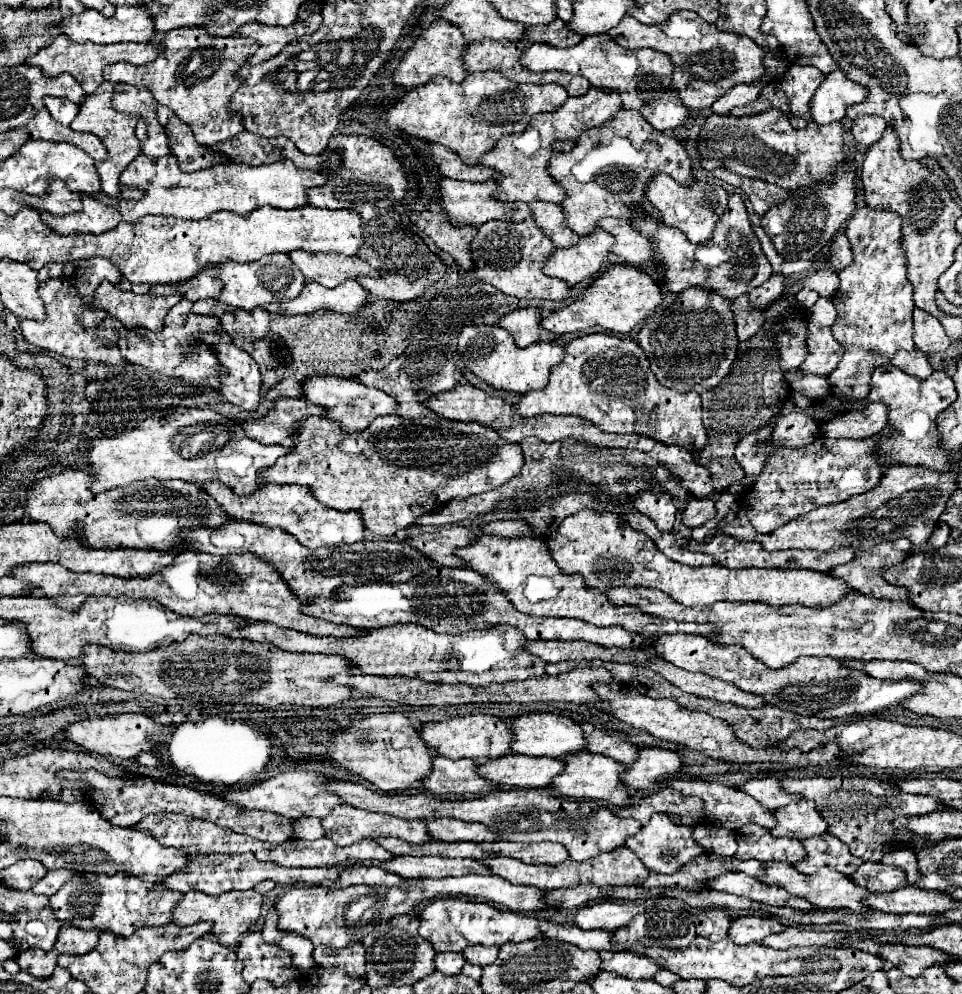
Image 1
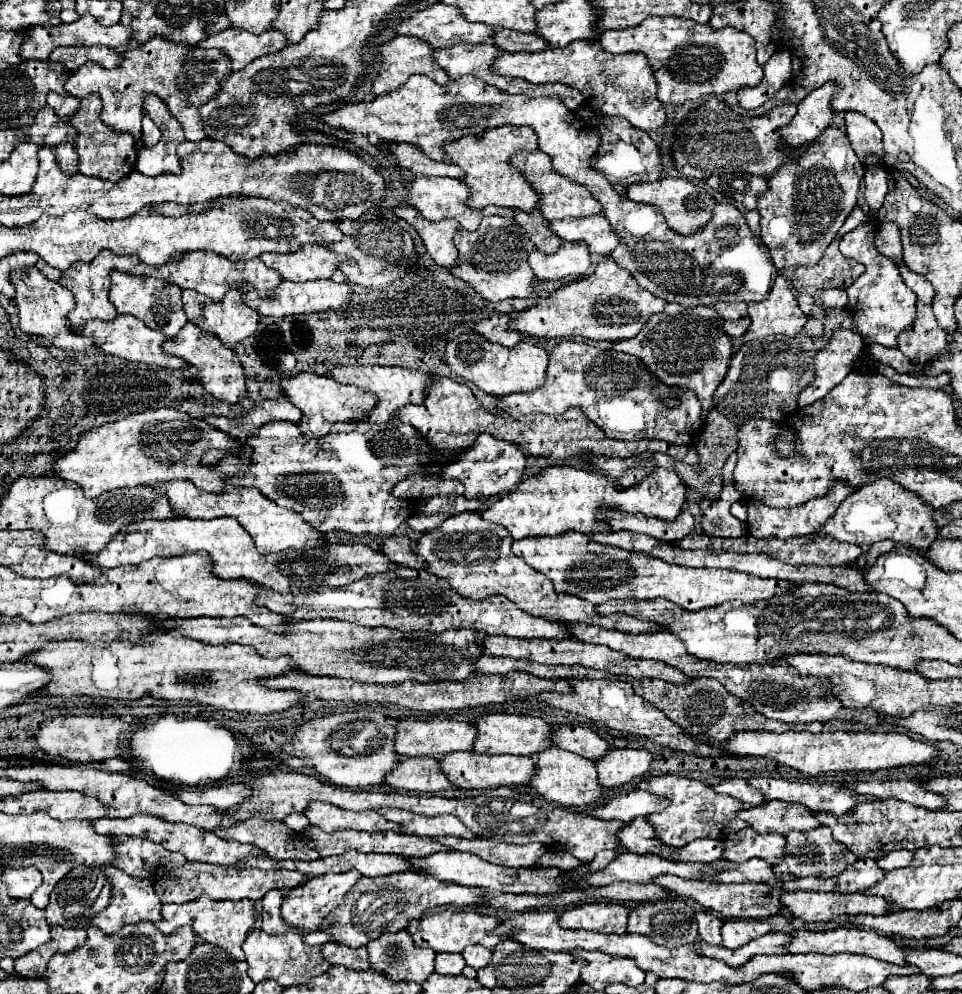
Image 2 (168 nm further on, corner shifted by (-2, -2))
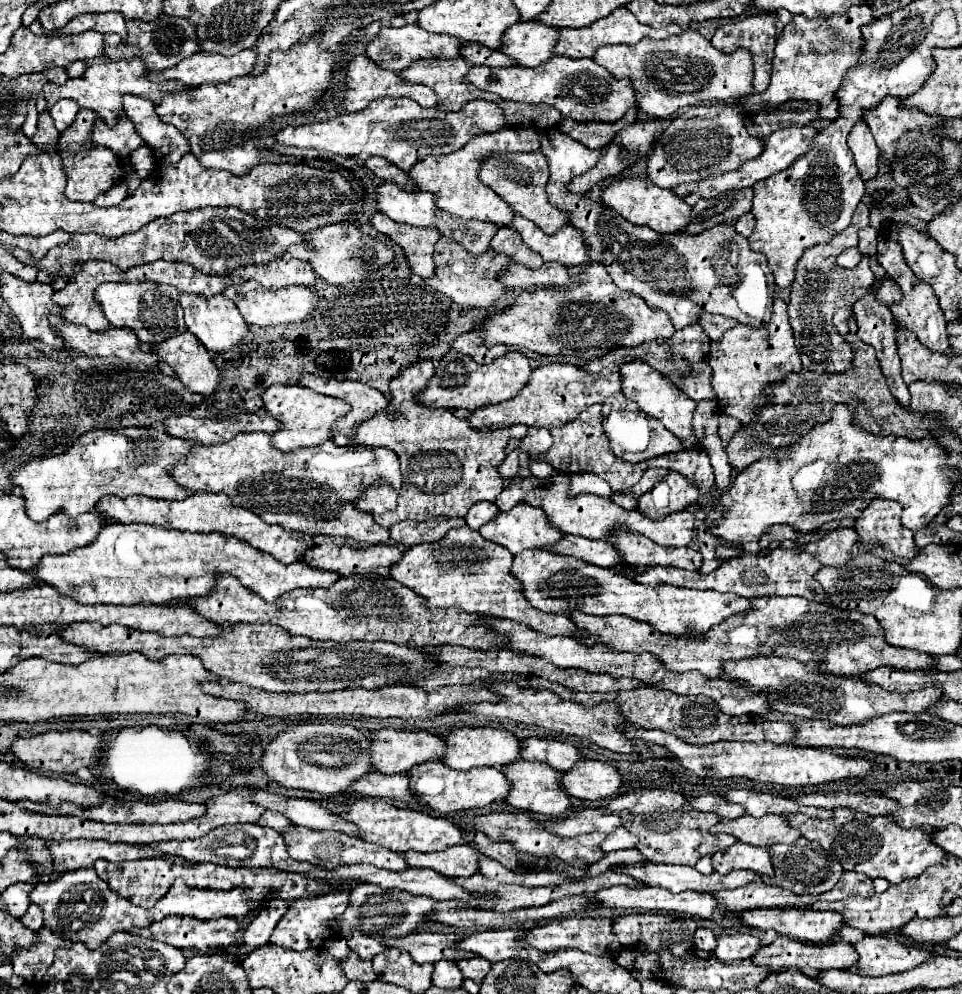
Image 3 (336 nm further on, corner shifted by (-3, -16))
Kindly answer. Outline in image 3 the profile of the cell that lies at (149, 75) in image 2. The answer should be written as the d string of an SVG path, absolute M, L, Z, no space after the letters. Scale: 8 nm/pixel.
M133 58L133 60L117 60L117 62L95 62L95 64L89 64L83 72L83 76L77 76L77 78L69 78L63 86L59 84L45 84L43 90L45 90L45 100L49 106L53 106L55 102L59 102L59 98L69 98L69 100L75 100L81 108L87 108L87 110L93 110L97 112L105 124L113 126L117 122L117 116L123 114L123 108L121 108L121 98L125 94L133 94L133 96L143 96L143 98L149 98L153 102L159 102L165 94L181 94L181 92L189 92L189 88L177 84L175 80L169 80L165 84L153 84L147 80L147 68L143 64L141 58Z

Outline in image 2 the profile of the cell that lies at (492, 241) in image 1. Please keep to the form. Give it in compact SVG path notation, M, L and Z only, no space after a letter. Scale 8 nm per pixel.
M488 216L480 222L478 230L462 230L460 234L456 234L454 244L460 252L460 264L454 266L450 272L474 286L474 290L482 294L482 298L500 302L506 298L530 298L536 292L538 282L528 264L528 256L536 250L536 246L514 220Z

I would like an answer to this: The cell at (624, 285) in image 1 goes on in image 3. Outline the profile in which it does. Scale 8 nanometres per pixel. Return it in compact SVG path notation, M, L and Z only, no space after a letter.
M589 264L579 282L561 290L541 288L523 292L503 312L489 314L481 324L487 346L523 346L543 356L575 356L593 360L619 346L639 346L659 338L671 338L675 328L665 312L649 308L637 294L619 290L603 264Z

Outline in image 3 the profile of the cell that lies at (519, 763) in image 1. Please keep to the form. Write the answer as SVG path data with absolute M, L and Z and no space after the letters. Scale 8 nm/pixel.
M429 762L429 764L419 764L419 768L411 768L407 776L409 776L409 788L419 798L421 804L429 806L435 812L445 812L445 814L485 808L491 802L503 800L511 788L503 772L497 768L471 768L463 772L463 770L453 770L443 762Z

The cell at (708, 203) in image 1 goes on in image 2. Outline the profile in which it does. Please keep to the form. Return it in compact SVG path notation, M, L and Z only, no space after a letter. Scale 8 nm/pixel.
M670 176L660 178L656 182L632 184L626 190L626 196L634 202L658 206L660 212L664 214L668 226L682 236L690 236L690 234L696 234L698 230L702 230L702 226L706 226L706 222L710 222L714 206L718 206L718 200L704 186L692 184L692 180L686 180L686 178L670 178Z

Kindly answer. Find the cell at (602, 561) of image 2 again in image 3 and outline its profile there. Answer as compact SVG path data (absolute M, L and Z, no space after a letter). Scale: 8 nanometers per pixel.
M531 550L517 554L513 560L511 574L521 582L525 600L529 600L529 604L541 612L569 614L573 610L579 610L583 614L593 614L593 616L623 614L639 622L651 624L661 634L675 634L675 636L685 634L691 628L693 632L705 634L711 626L721 624L725 618L751 608L749 598L741 598L735 594L675 588L669 584L643 586L607 568L591 566L583 560L571 556L559 556L545 550Z

